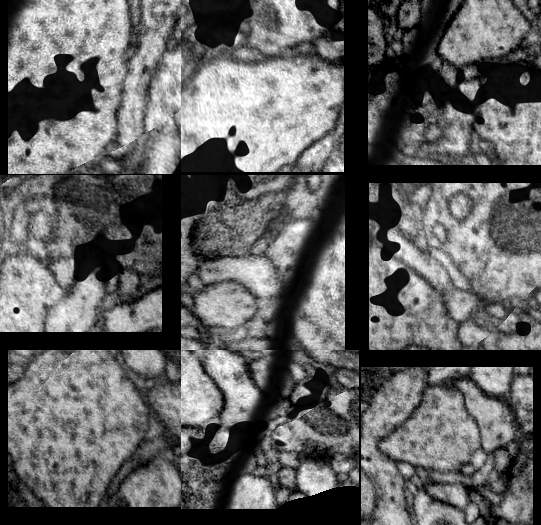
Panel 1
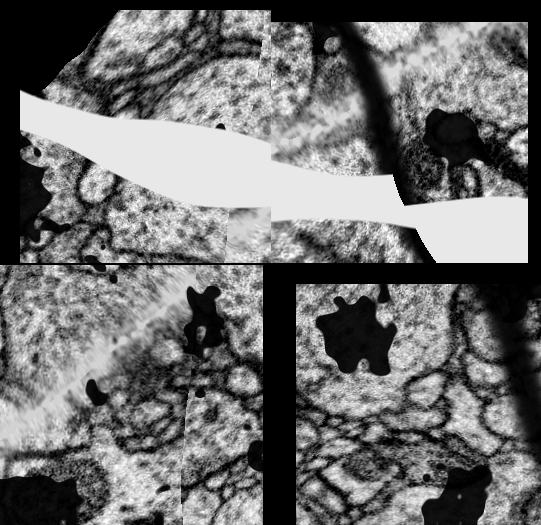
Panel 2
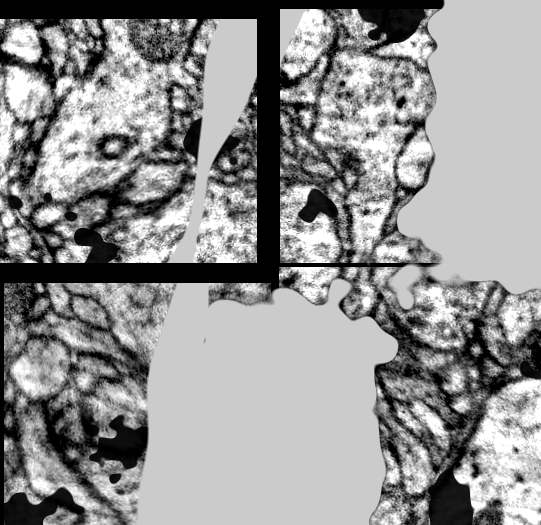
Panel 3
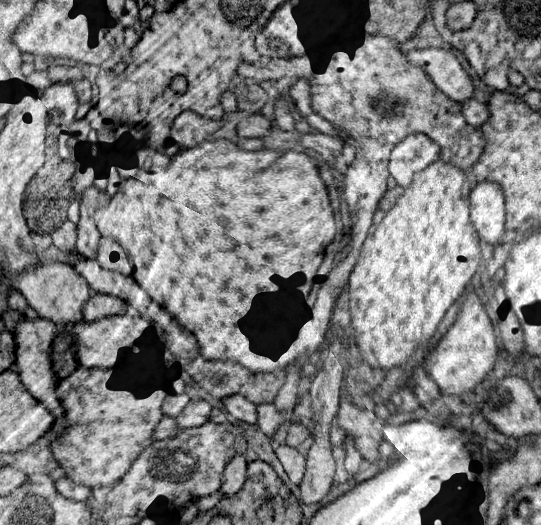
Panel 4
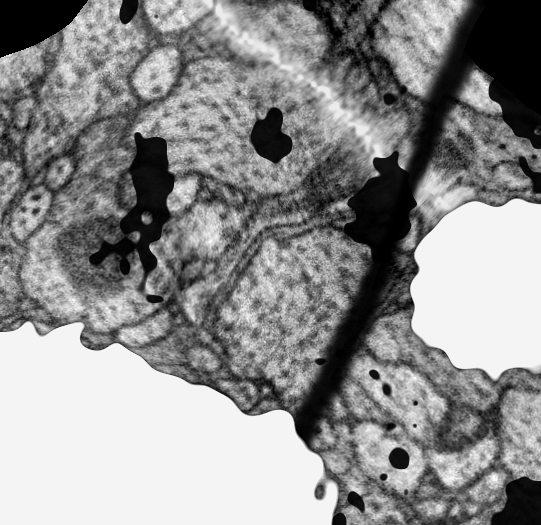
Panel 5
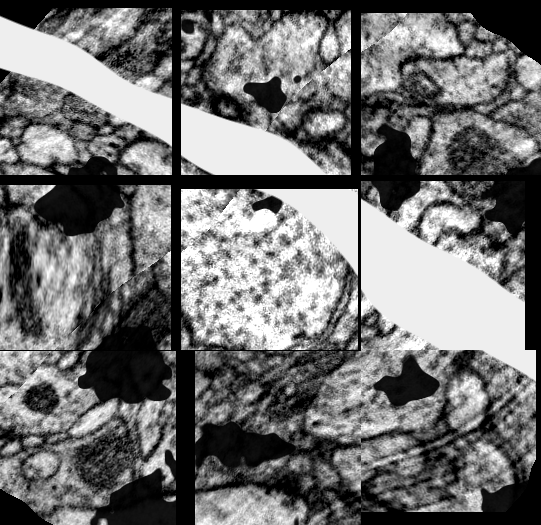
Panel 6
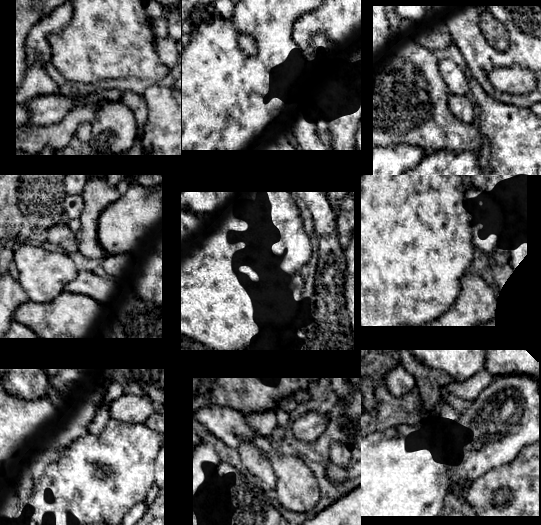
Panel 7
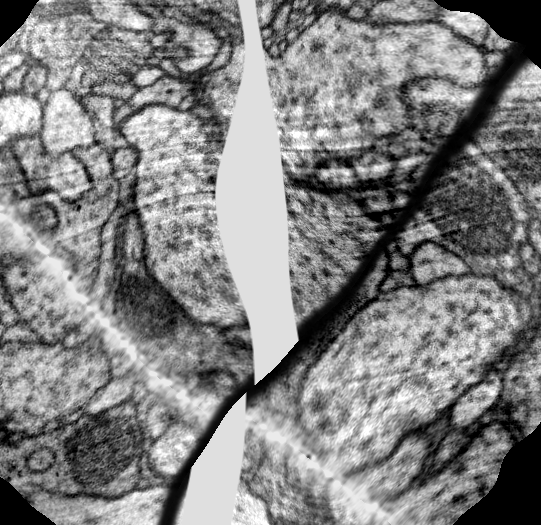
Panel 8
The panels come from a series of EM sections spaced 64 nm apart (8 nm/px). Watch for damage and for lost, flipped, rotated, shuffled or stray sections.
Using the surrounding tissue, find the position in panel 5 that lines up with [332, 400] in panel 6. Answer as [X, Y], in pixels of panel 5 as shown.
[297, 155]

